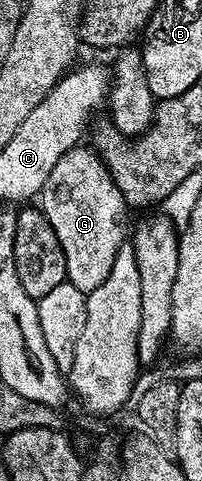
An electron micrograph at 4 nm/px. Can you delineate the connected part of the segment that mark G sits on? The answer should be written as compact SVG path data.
M82 148L61 156L53 172L49 172L49 180L45 180L42 198L43 214L53 224L66 254L67 281L84 292L105 284L119 259L119 250L129 238L129 207L102 157Z

